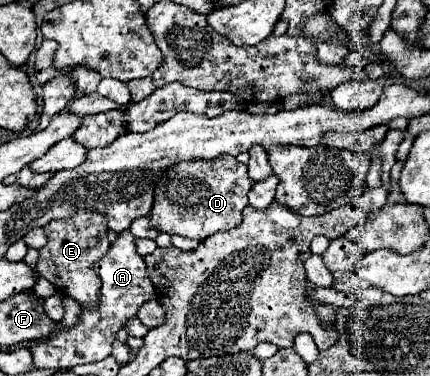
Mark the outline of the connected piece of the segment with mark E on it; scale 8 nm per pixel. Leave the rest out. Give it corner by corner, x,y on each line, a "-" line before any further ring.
78,212
68,220
54,220
46,224
48,244
40,248
40,260
36,264
38,272
54,284
58,290
68,294
78,302
82,310
96,310
100,298
100,278
94,272
94,264
110,250
108,228
102,214
96,212

